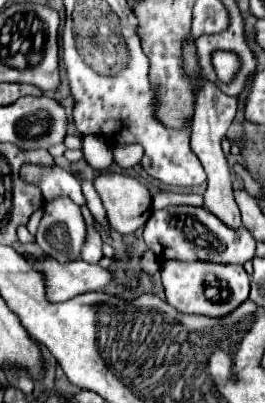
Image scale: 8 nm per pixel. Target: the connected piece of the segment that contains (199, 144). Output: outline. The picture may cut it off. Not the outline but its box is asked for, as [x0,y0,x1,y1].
[191,83,241,227]

